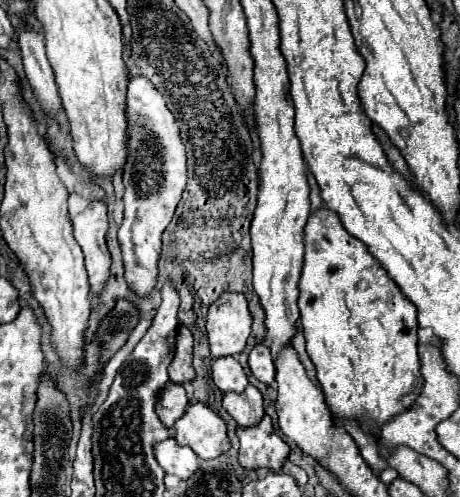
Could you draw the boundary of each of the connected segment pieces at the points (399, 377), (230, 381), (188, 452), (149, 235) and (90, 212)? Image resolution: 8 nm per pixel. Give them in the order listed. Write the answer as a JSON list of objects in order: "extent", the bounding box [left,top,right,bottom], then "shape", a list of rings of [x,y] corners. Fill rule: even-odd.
[{"extent":[299,206,423,424],"shape":[[[325,206],[315,210],[309,216],[307,226],[305,226],[305,264],[303,264],[301,282],[299,282],[299,312],[301,312],[303,334],[305,334],[305,340],[307,340],[307,352],[309,352],[311,360],[317,368],[317,380],[323,386],[325,402],[327,402],[329,410],[333,412],[333,416],[337,420],[345,418],[345,416],[355,418],[357,422],[373,418],[377,424],[387,424],[391,416],[399,414],[401,410],[409,408],[415,402],[415,398],[417,398],[417,394],[421,392],[421,386],[423,386],[423,378],[421,378],[421,372],[419,372],[419,358],[417,358],[417,312],[415,312],[415,306],[411,304],[411,300],[407,300],[407,296],[403,296],[401,288],[393,282],[393,278],[387,274],[387,270],[381,268],[381,262],[375,256],[371,256],[367,246],[361,240],[357,240],[355,236],[351,236],[343,228],[339,216]]]},{"extent":[211,356,249,392],"shape":[[[233,356],[215,358],[211,362],[211,370],[213,370],[213,382],[221,392],[229,392],[229,390],[243,392],[243,388],[249,384],[241,364]]]},{"extent":[155,438,199,480],"shape":[[[173,438],[155,444],[155,458],[167,474],[175,474],[183,480],[187,480],[199,468],[199,458],[195,452],[187,446],[179,446]]]},{"extent":[119,76,187,298],"shape":[[[145,76],[131,78],[127,88],[127,120],[131,124],[129,128],[129,158],[125,164],[123,184],[125,184],[125,218],[119,228],[119,246],[123,252],[123,266],[125,266],[125,282],[129,288],[139,296],[145,298],[151,294],[151,290],[157,284],[157,262],[161,256],[161,234],[167,228],[167,224],[173,218],[173,212],[177,208],[177,202],[181,200],[181,192],[185,188],[187,180],[187,164],[185,164],[185,146],[179,138],[179,126],[165,106],[163,96],[151,86],[151,82]]]},{"extent":[73,202,111,296],"shape":[[[91,202],[79,216],[73,218],[73,236],[85,254],[85,268],[93,296],[101,296],[109,280],[111,254],[105,240],[107,228],[109,220],[105,202]]]}]

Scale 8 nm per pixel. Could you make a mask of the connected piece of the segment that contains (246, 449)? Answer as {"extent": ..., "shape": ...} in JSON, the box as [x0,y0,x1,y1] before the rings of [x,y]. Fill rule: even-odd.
{"extent":[237,414,289,472],"shape":[[[265,414],[263,420],[251,428],[237,428],[237,436],[241,442],[239,448],[239,464],[245,468],[271,468],[275,472],[281,470],[283,462],[289,456],[289,446],[273,432],[273,422]]]}

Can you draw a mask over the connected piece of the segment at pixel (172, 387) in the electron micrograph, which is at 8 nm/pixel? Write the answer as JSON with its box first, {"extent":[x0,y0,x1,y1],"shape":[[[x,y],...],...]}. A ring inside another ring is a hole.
{"extent":[157,382,189,428],"shape":[[[167,382],[161,398],[159,398],[159,404],[157,404],[157,416],[161,418],[161,422],[171,428],[183,414],[185,414],[185,408],[189,404],[189,398],[187,398],[187,392],[181,384],[171,384]]]}

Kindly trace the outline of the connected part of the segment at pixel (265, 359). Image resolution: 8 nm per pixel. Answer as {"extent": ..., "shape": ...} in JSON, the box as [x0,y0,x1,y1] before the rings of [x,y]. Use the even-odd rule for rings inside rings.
{"extent":[249,342,275,384],"shape":[[[263,342],[253,346],[253,350],[249,352],[249,368],[251,368],[253,376],[259,382],[273,384],[273,380],[275,380],[275,364],[273,364],[269,346],[265,346]]]}

